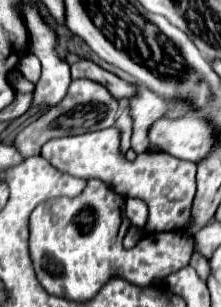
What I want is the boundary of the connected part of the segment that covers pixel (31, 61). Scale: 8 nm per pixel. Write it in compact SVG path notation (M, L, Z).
M28 53L28 55L24 56L24 58L20 60L18 69L30 82L34 84L37 83L39 74L41 73L41 64L38 58L32 53Z

